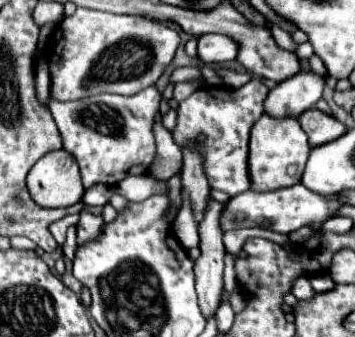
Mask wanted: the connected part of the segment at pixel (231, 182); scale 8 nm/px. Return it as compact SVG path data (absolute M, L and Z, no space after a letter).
M252 79L240 89L228 89L228 87L202 87L200 91L194 91L188 99L184 99L178 105L178 125L172 131L174 141L182 147L192 143L192 139L202 133L206 137L204 141L204 157L206 157L206 177L210 181L211 189L216 189L227 193L230 197L236 196L250 189L250 179L248 179L248 137L250 137L250 127L260 119L262 115L262 101L264 93L268 93L268 87L260 83L260 79Z

